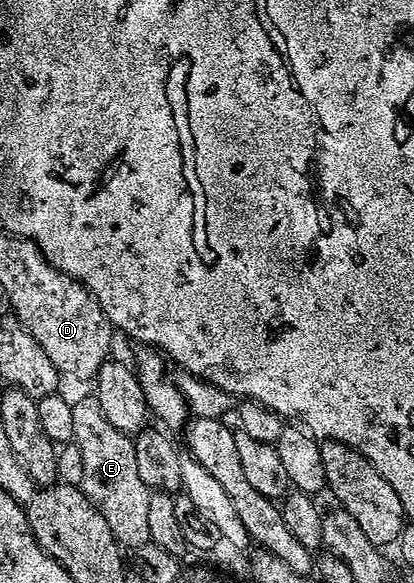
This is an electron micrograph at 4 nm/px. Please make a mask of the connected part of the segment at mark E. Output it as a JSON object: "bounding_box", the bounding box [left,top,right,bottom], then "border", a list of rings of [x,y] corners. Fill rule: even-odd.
{"bounding_box":[73,396,151,552],"border":[[[95,396],[76,399],[73,402],[73,415],[73,442],[81,457],[81,490],[103,514],[103,520],[107,520],[118,545],[126,551],[136,552],[149,542],[147,504],[151,491],[143,484],[143,480],[139,480],[133,438],[111,425],[111,420],[103,416],[103,408],[99,408],[99,400]]]}

